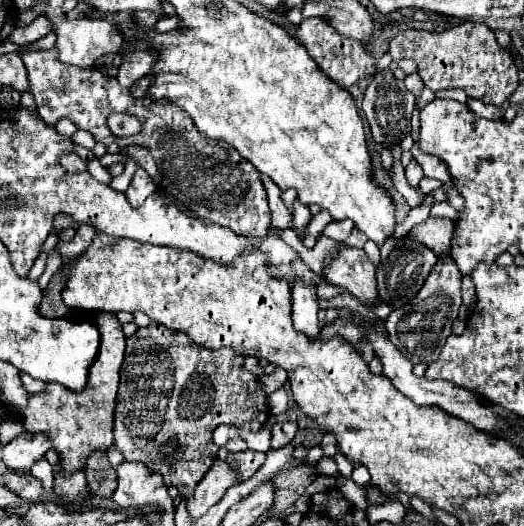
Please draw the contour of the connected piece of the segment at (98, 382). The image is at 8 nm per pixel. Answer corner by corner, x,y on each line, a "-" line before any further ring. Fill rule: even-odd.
103,312
91,318
101,334
99,356
89,370
89,380
83,392
71,392
59,384
47,384
39,394
29,396
29,406
23,412
23,424
27,432
41,432
51,440
51,448
59,454
59,464
65,476
71,476
75,470
83,470
87,466
87,458
95,450
107,452
113,446
113,410
115,396
119,386
119,368
123,364
125,354
125,334
121,332
121,324
115,314

